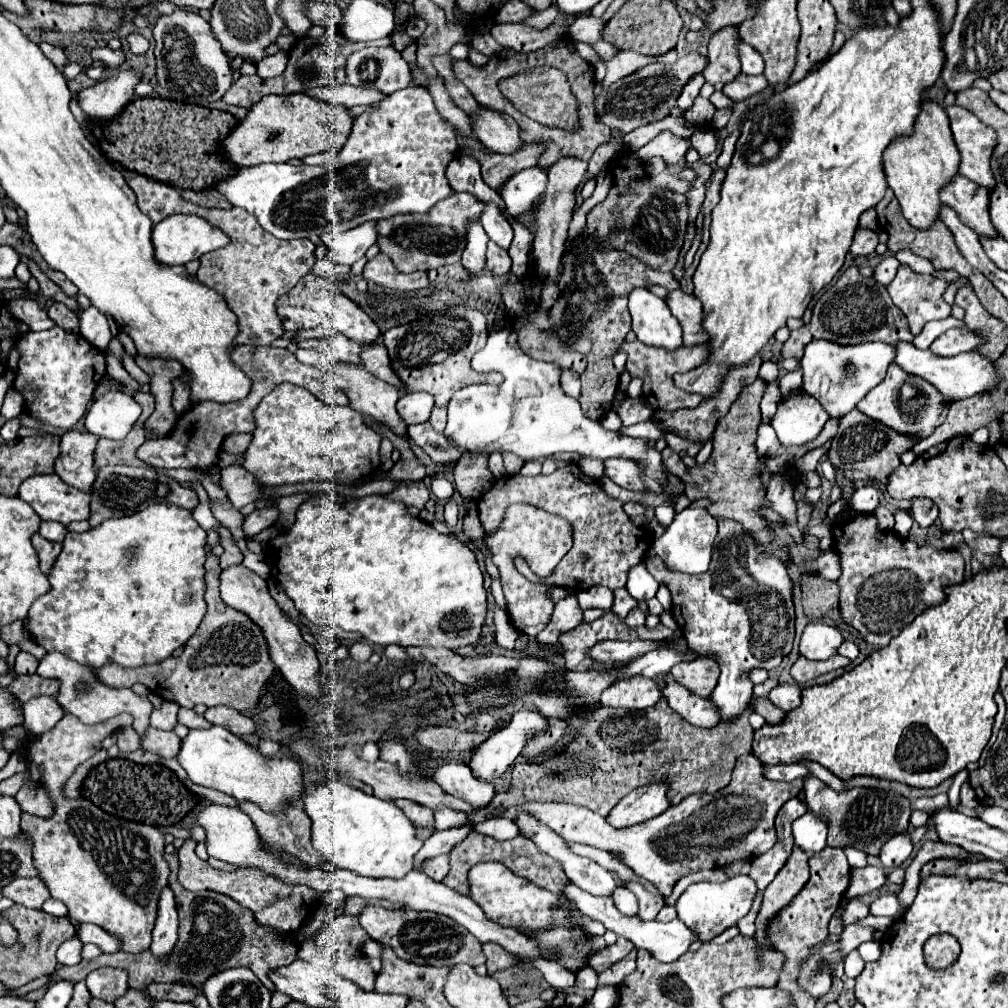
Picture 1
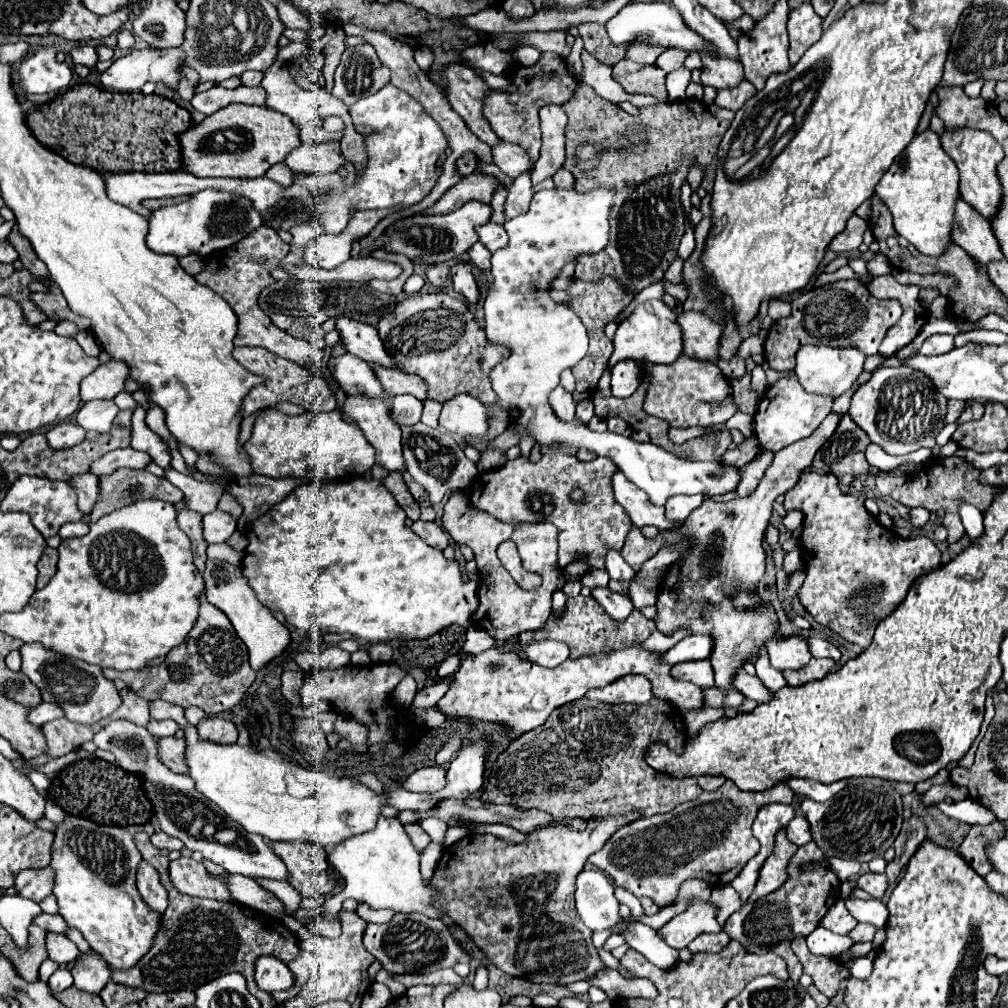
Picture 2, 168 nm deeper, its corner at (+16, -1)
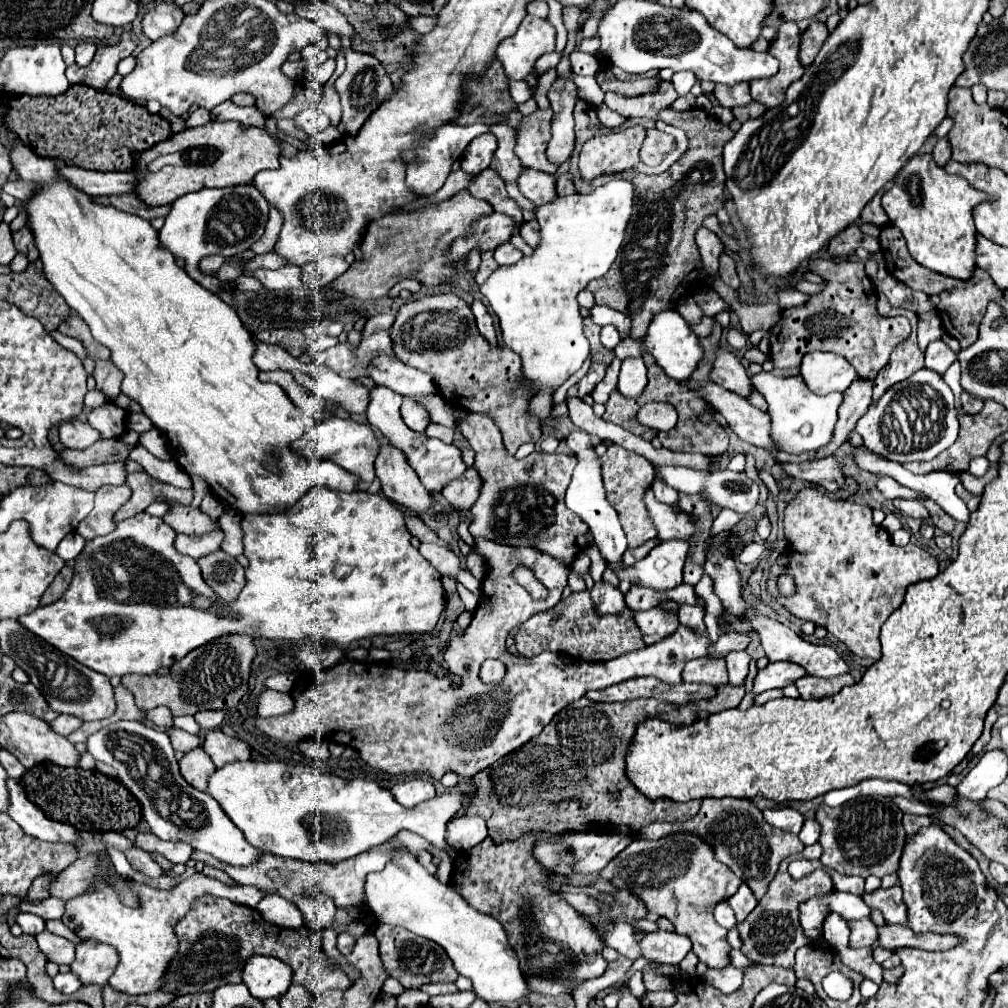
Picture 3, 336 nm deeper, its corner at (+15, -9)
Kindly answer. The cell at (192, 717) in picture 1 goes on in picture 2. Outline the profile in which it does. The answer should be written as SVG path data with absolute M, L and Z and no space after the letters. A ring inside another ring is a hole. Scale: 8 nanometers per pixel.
M162 699L150 701L150 715L152 715L152 719L172 719L180 725L180 729L184 729L188 725L188 721L184 717L184 709L176 707L168 701L162 701Z

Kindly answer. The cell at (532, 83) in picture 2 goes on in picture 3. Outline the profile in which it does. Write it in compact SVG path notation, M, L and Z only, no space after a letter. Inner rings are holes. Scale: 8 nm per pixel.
M539 109L533 115L523 117L521 129L517 129L517 147L515 153L521 163L529 169L537 169L543 173L557 173L557 165L551 163L545 155L547 143L551 139L552 109Z

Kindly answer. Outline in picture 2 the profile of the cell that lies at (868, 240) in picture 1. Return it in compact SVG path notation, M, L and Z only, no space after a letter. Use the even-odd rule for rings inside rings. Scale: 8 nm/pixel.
M852 215L848 219L848 223L846 223L846 229L832 239L830 249L834 253L848 253L848 251L858 249L860 243L862 243L862 235L864 235L866 229L868 229L868 223L862 217Z

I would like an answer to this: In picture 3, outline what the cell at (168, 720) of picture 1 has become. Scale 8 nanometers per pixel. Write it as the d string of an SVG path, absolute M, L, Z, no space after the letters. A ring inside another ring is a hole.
M171 727L169 729L169 737L171 737L171 743L173 743L173 749L177 753L189 753L191 749L199 747L199 737L197 735L191 735L187 731L181 731L177 727Z

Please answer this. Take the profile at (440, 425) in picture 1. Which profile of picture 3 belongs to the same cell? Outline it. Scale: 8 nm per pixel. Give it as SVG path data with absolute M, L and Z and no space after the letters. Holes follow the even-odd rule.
M431 423L429 429L425 429L425 435L427 437L435 437L435 439L441 439L443 443L451 445L453 443L453 429L449 427L443 427L443 425L437 425L437 423Z

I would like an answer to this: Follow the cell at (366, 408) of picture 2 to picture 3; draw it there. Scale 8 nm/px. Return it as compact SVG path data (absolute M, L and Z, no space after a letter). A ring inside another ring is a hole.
M383 445L375 461L375 471L387 499L421 515L433 505L433 495L421 485L417 473L405 461L405 455L393 445Z

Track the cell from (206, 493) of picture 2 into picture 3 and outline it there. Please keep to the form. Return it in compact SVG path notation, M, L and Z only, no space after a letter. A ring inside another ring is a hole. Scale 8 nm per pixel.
M137 445L131 449L131 455L129 459L137 461L149 475L165 481L165 483L171 483L171 485L177 485L177 487L191 487L191 479L189 475L181 469L181 465L177 465L177 461L161 461L157 457L153 457L143 445Z

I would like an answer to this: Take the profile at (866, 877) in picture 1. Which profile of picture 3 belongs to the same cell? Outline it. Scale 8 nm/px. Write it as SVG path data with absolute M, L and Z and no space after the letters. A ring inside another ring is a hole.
M895 885L891 889L877 889L873 893L863 895L869 909L877 909L883 913L887 923L905 925L907 923L907 905L903 903L901 887Z

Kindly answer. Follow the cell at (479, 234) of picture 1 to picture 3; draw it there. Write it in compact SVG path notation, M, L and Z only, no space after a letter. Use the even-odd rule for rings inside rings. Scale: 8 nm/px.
M475 301L471 305L473 313L475 313L475 319L477 319L477 327L481 331L481 335L491 343L491 345L497 345L497 333L495 333L495 327L493 327L493 319L487 311L487 307L481 303L481 301Z

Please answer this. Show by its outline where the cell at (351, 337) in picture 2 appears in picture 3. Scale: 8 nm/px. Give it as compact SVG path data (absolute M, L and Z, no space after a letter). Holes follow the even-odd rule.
M377 357L373 361L373 369L369 369L371 379L377 385L389 387L391 391L403 395L403 397L425 397L425 395L435 395L437 385L427 373L421 373L405 363L401 363L395 357Z

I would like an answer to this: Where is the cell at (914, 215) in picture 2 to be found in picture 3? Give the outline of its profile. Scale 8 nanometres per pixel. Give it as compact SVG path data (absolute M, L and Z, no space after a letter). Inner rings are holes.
M917 155L907 161L905 169L897 173L893 187L883 195L883 209L907 239L909 253L919 265L945 277L967 281L977 269L973 209L983 201L989 201L987 193L973 189L963 177L947 175L945 169L935 165L931 155Z

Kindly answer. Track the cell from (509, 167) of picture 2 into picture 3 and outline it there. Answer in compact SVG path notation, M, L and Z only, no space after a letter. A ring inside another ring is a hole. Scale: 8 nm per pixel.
M523 169L517 185L519 185L519 191L529 201L533 201L535 207L547 205L547 203L555 201L555 197L557 197L557 191L555 191L557 179L555 179L555 175L547 175L547 173L535 171L535 169Z

